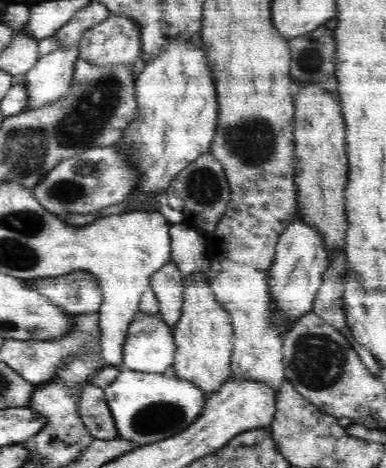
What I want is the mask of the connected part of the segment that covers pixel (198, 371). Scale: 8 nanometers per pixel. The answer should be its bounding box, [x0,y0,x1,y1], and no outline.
[170,272,233,395]

